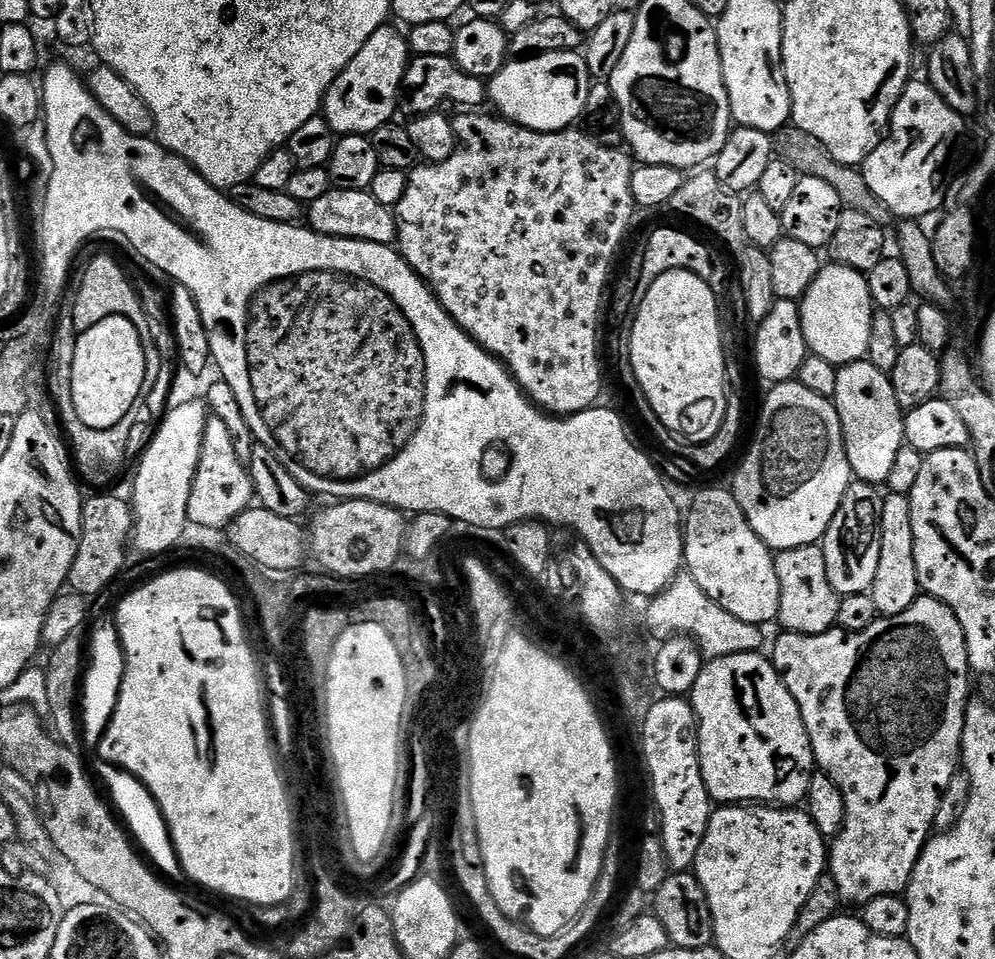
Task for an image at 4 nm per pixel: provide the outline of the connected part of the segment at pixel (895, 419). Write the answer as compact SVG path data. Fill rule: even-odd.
M867 359L855 360L838 371L838 390L834 397L836 413L844 431L846 458L859 483L887 485L898 450L904 447L904 417L889 373L878 370Z

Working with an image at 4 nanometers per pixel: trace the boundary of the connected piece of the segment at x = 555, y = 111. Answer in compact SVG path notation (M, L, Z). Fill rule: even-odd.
M579 51L512 58L502 70L498 70L496 76L487 81L488 100L497 108L493 109L505 120L512 120L515 124L521 124L524 128L535 132L563 132L571 129L575 125L572 123L579 116L585 115L584 107L593 83L592 75L588 72L586 62Z

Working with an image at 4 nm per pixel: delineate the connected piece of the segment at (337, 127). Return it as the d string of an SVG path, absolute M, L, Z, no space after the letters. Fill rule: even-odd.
M391 26L374 30L374 34L370 34L366 46L362 46L362 50L358 50L358 54L354 54L354 58L348 63L346 70L342 70L340 77L329 86L328 93L324 96L322 115L328 125L332 127L333 132L340 136L368 136L377 132L382 125L389 123L395 117L392 115L397 115L398 112L409 59L410 49L403 31L400 33L398 29L391 28Z

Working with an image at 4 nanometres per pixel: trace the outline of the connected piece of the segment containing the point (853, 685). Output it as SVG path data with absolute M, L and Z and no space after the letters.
M921 595L915 602L912 603L906 610L902 610L902 614L897 616L885 616L877 618L873 624L866 626L866 630L861 632L843 632L841 628L832 628L829 632L823 632L817 636L810 634L798 634L797 632L781 631L780 637L772 644L772 652L770 651L770 659L772 665L776 668L776 673L782 678L782 682L786 686L786 690L790 690L790 694L794 698L794 702L798 702L798 710L802 714L802 722L806 726L806 734L812 743L812 753L816 759L816 768L819 771L825 772L826 775L834 782L834 786L838 786L838 790L842 790L842 802L846 802L846 818L842 830L831 841L830 851L826 856L826 868L832 876L834 882L838 886L838 894L841 901L845 905L857 904L863 906L870 903L874 898L882 898L883 896L899 896L907 893L908 883L914 874L914 866L918 862L918 858L922 854L924 845L928 843L930 837L933 835L934 829L937 827L936 815L940 812L940 803L944 800L944 791L952 784L952 779L955 778L956 772L958 776L958 769L961 767L962 761L960 759L960 747L962 746L962 730L964 729L964 712L968 709L968 702L970 693L968 693L968 680L970 681L970 669L968 666L968 651L966 650L966 638L962 634L962 626L958 622L958 618L954 618L954 614L942 602L938 602L933 596Z

